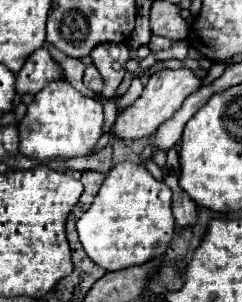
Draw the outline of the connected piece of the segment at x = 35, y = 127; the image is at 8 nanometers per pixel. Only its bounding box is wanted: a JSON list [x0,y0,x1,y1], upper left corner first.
[18,81,102,161]

